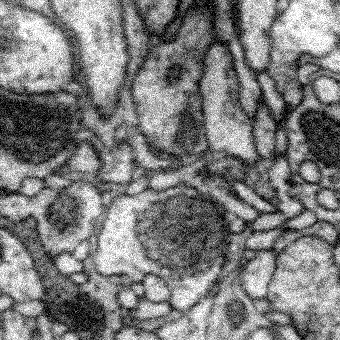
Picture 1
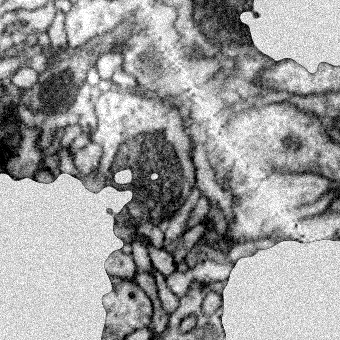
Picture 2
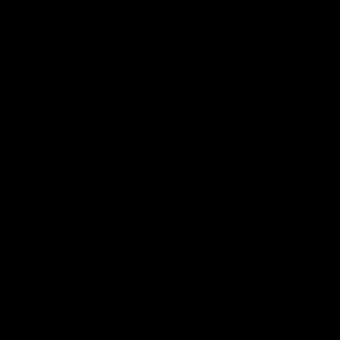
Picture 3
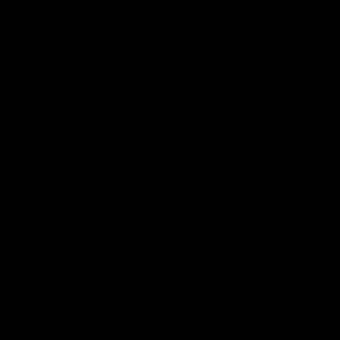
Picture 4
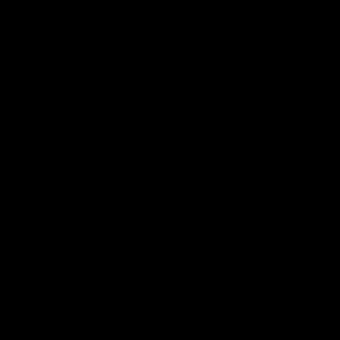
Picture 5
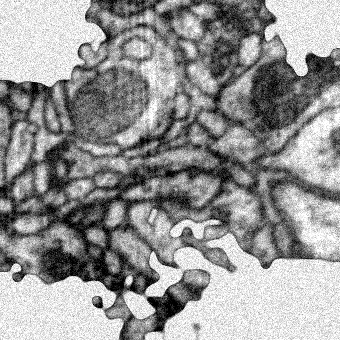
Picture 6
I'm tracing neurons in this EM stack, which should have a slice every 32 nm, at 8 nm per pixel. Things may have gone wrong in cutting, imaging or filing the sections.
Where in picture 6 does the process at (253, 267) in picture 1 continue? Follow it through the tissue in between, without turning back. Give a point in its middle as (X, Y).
(18, 154)

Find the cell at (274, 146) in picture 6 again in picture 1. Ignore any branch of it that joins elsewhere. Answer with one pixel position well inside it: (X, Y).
(18, 135)

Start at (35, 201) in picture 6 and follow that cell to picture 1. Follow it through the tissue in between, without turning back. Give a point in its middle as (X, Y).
(331, 134)

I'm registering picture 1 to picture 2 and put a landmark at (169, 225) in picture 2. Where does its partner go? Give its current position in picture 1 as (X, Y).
(229, 212)

